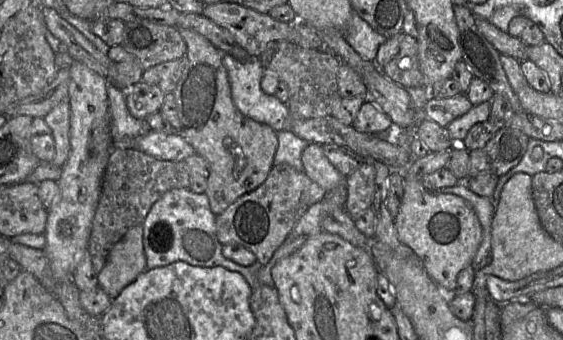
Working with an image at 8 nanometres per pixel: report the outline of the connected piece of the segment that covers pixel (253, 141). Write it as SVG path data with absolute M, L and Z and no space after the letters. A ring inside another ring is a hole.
M178 29L187 45L187 66L173 94L181 128L178 131L207 160L209 177L205 194L217 216L240 196L258 188L274 166L277 132L245 116L234 104L223 55L196 32Z

